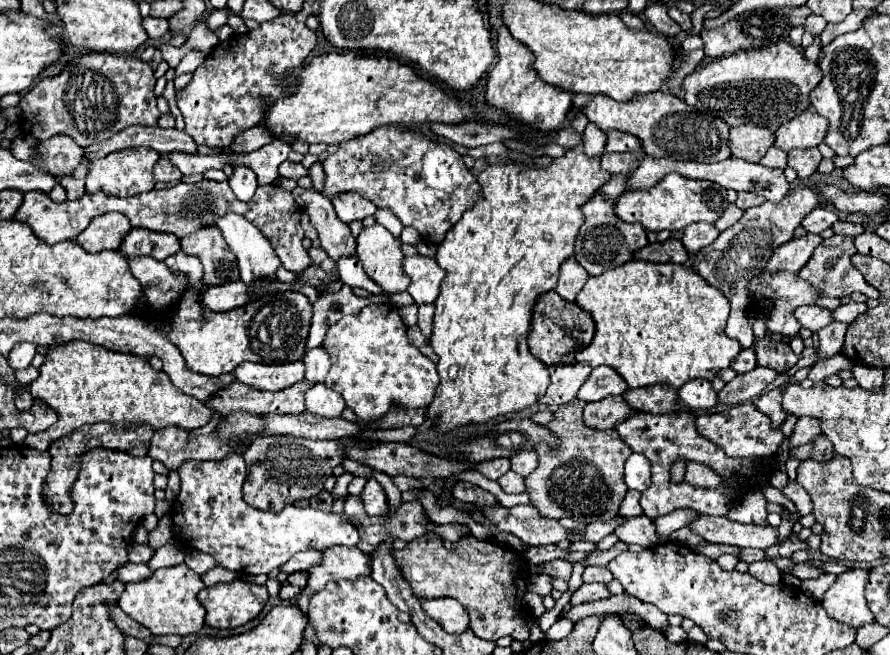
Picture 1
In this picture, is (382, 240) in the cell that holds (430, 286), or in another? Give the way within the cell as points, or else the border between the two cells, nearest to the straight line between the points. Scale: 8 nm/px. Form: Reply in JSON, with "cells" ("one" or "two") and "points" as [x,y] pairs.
{"cells":"two","points":[[405,256],[402,268],[404,269],[404,272],[409,276],[409,279],[411,280],[407,290]]}

